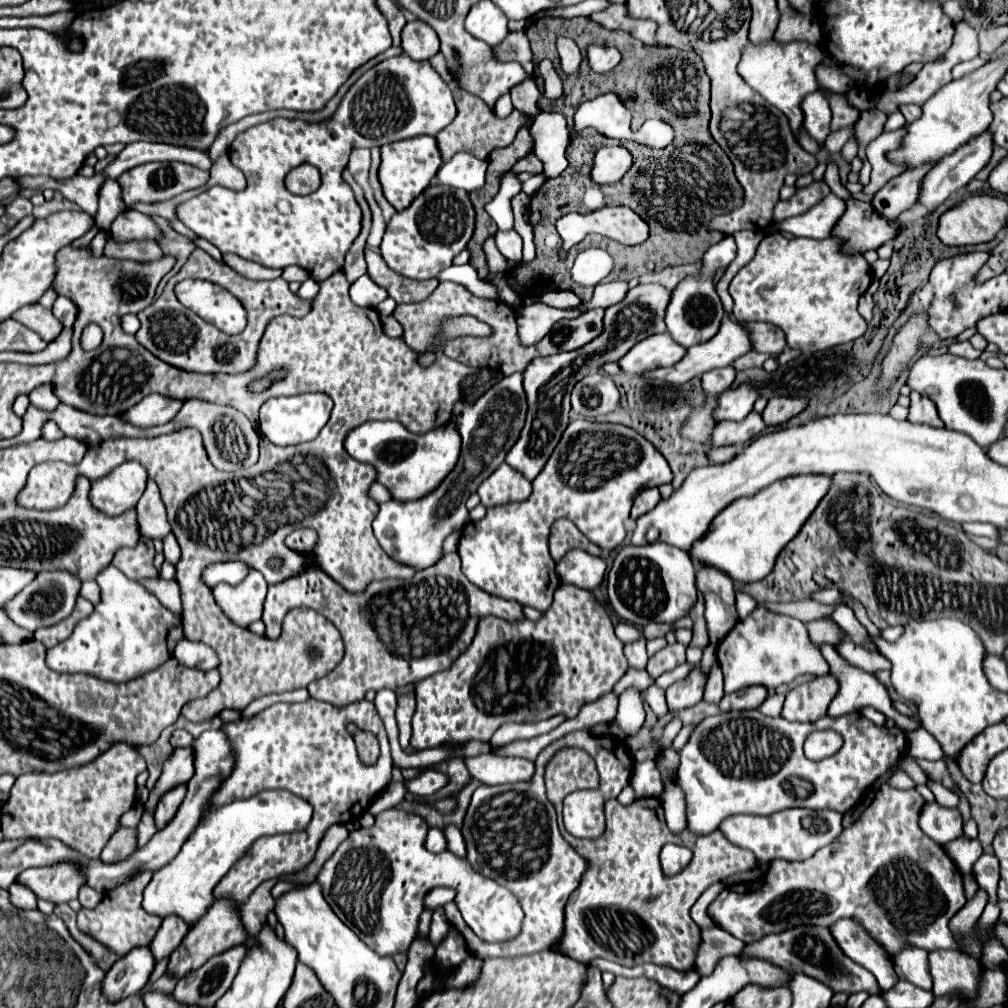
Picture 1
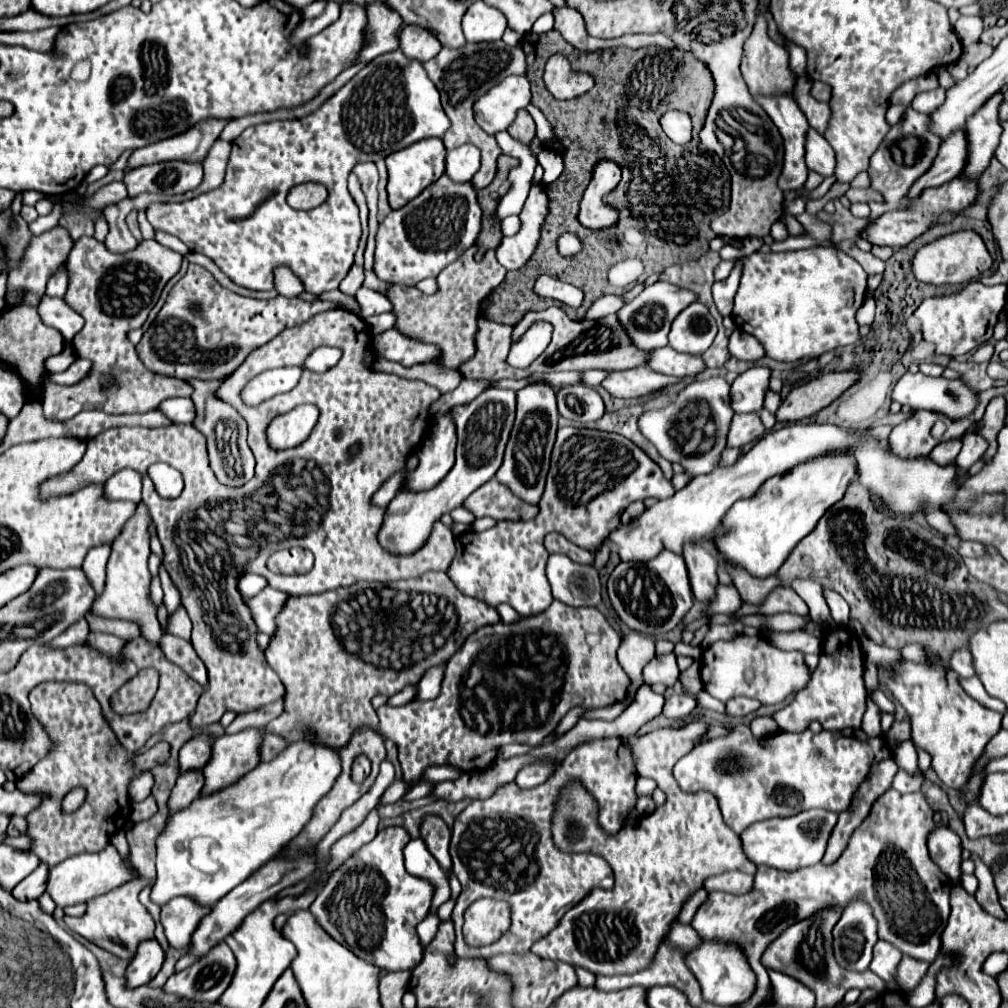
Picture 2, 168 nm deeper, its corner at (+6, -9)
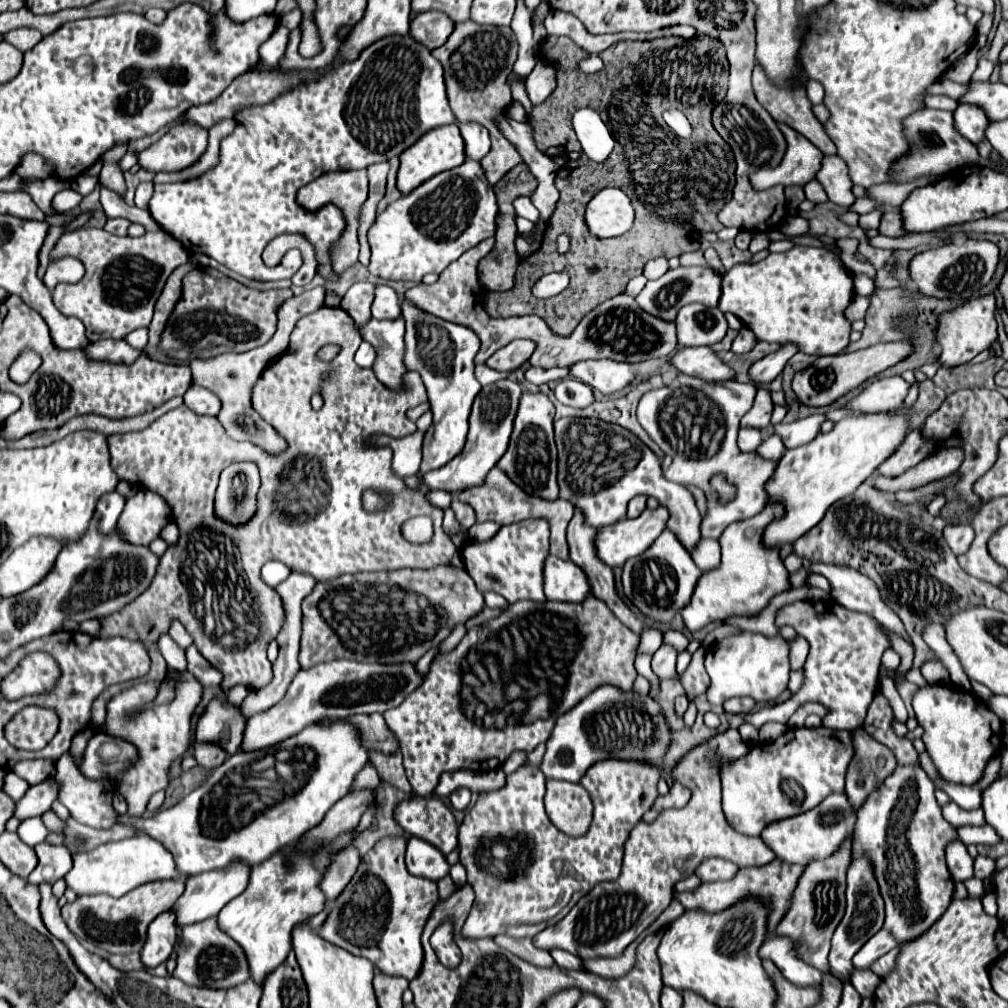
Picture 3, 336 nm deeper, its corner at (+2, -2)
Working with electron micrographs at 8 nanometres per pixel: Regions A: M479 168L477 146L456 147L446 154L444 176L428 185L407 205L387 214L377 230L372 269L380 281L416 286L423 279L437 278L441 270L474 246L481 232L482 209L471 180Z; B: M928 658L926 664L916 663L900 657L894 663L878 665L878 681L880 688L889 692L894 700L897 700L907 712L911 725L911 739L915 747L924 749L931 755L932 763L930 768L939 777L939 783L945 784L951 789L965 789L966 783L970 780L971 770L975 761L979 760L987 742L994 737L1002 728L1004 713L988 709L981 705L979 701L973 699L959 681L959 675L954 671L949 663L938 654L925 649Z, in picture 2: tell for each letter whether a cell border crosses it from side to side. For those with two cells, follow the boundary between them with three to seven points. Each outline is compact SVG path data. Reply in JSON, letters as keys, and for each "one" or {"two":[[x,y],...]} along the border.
{"A":{"two":[[444,176],[458,183],[470,184]]},"B":"one"}

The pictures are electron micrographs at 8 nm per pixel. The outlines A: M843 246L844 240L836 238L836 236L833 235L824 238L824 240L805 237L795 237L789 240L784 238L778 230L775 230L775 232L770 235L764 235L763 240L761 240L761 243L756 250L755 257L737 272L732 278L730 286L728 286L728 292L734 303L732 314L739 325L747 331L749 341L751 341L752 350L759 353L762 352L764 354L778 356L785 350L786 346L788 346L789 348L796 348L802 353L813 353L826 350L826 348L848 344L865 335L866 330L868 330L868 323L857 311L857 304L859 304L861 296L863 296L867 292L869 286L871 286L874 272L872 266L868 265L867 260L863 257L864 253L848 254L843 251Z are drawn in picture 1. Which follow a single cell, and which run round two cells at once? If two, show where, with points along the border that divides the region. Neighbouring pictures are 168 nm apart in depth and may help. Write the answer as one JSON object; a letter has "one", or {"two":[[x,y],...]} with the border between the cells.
{"A":{"two":[[738,321],[754,322],[757,320],[772,323],[782,331],[787,345]]}}

